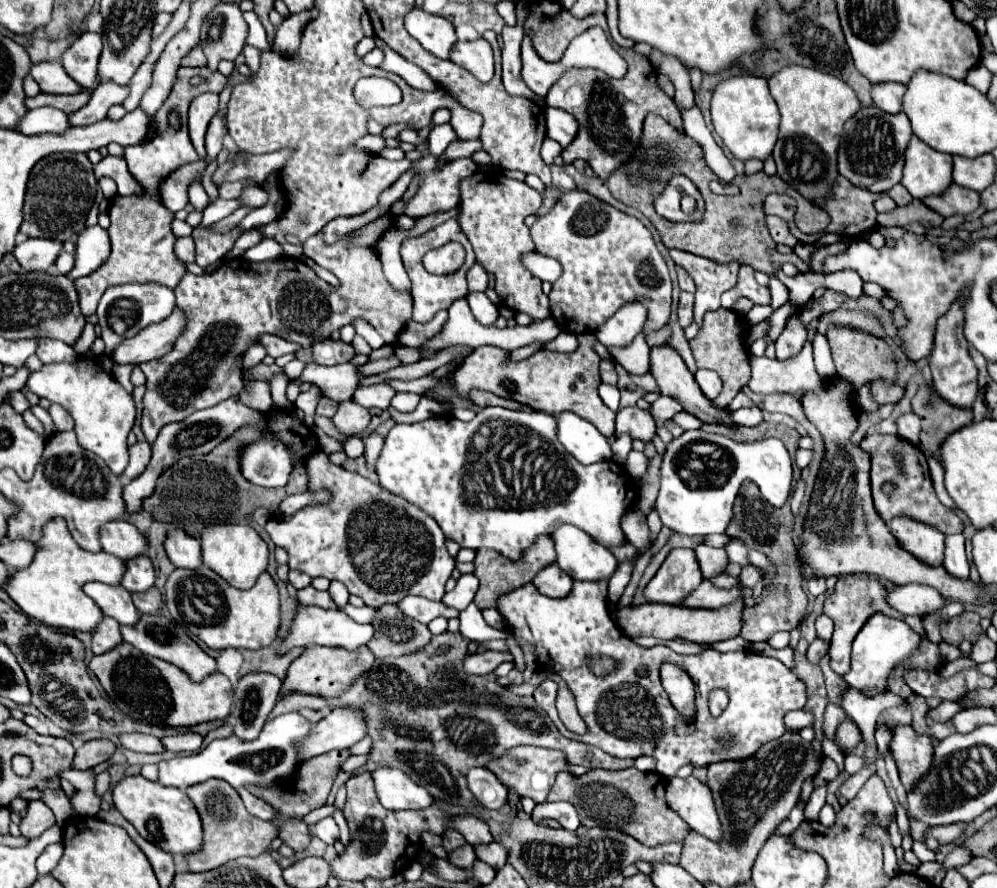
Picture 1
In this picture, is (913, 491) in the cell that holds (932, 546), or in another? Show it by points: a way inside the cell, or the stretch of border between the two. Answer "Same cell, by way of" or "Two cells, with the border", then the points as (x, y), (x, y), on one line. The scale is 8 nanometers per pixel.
Two cells, with the border (888, 525), (893, 518), (907, 517), (937, 528), (946, 537)

